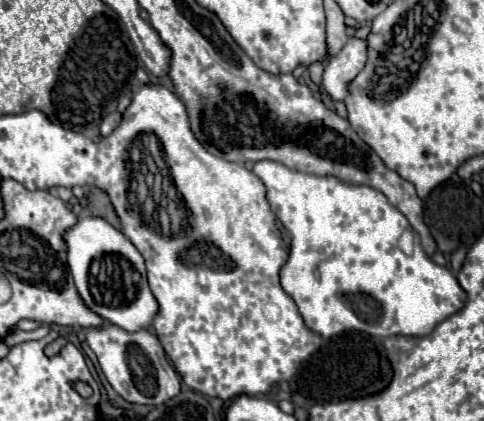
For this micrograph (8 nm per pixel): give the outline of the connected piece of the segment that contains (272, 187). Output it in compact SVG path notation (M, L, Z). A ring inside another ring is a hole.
M259 161L255 163L253 167L253 173L265 183L267 187L267 199L269 199L269 205L273 209L273 213L277 215L277 219L283 223L289 239L291 239L291 247L289 247L289 257L279 273L281 277L281 287L283 291L293 297L307 329L311 329L313 333L317 333L319 337L323 339L329 339L333 335L339 335L339 333L345 333L345 331L361 331L361 333L367 333L367 335L373 335L373 337L391 337L391 335L403 335L403 337L427 337L433 327L443 321L445 317L453 315L461 303L465 301L465 291L461 293L461 287L457 283L457 279L445 269L445 267L439 267L437 263L433 263L423 247L414 244L414 231L411 230L405 215L391 207L387 197L371 187L365 187L365 185L349 185L349 183L343 183L341 179L337 177L331 177L331 175L325 175L325 177L319 177L319 175L309 175L309 173L301 173L301 171L293 171L293 169L287 169L283 167L281 163L275 163L275 161Z

